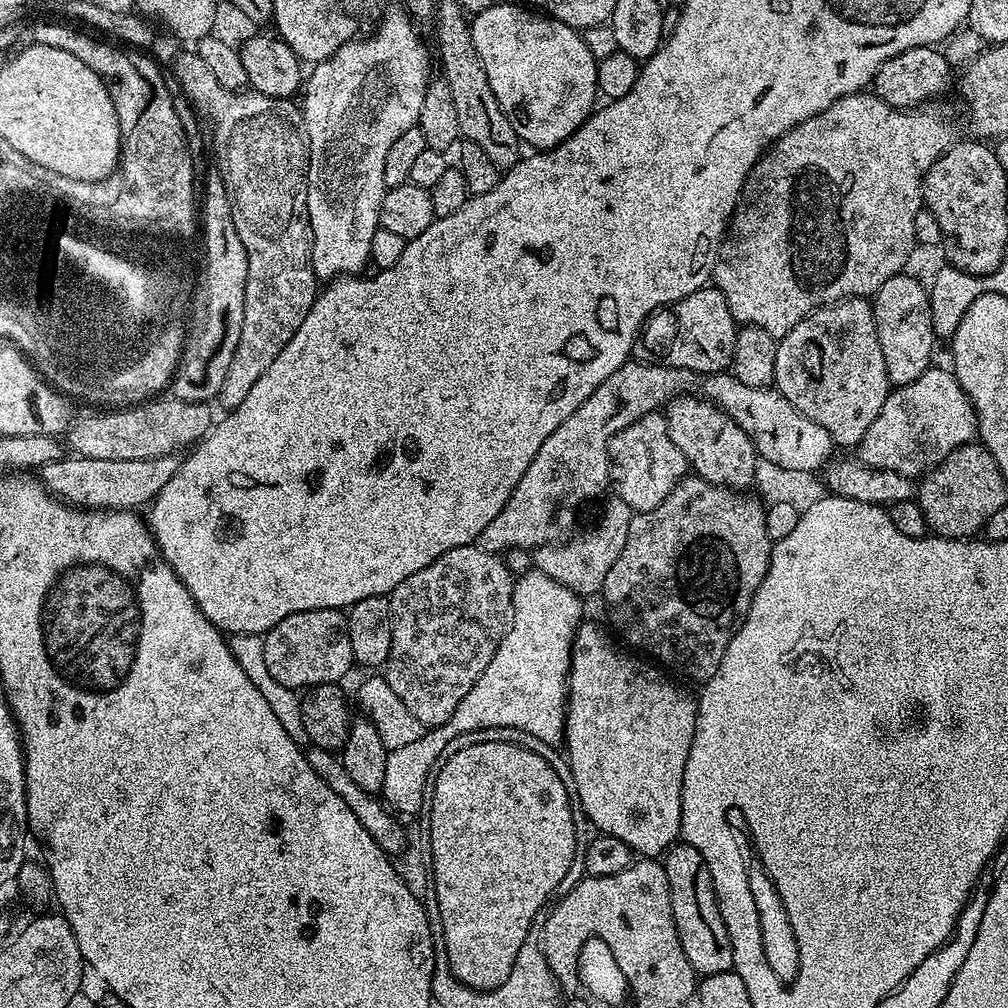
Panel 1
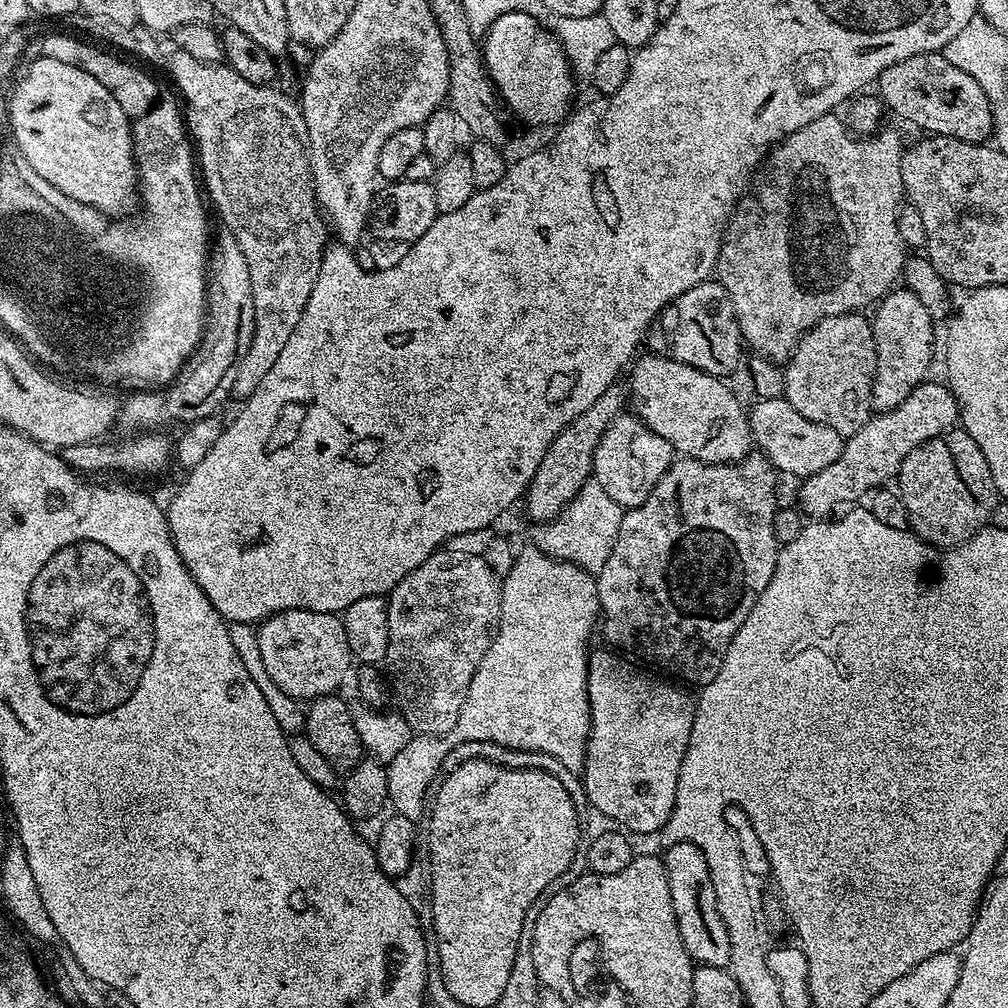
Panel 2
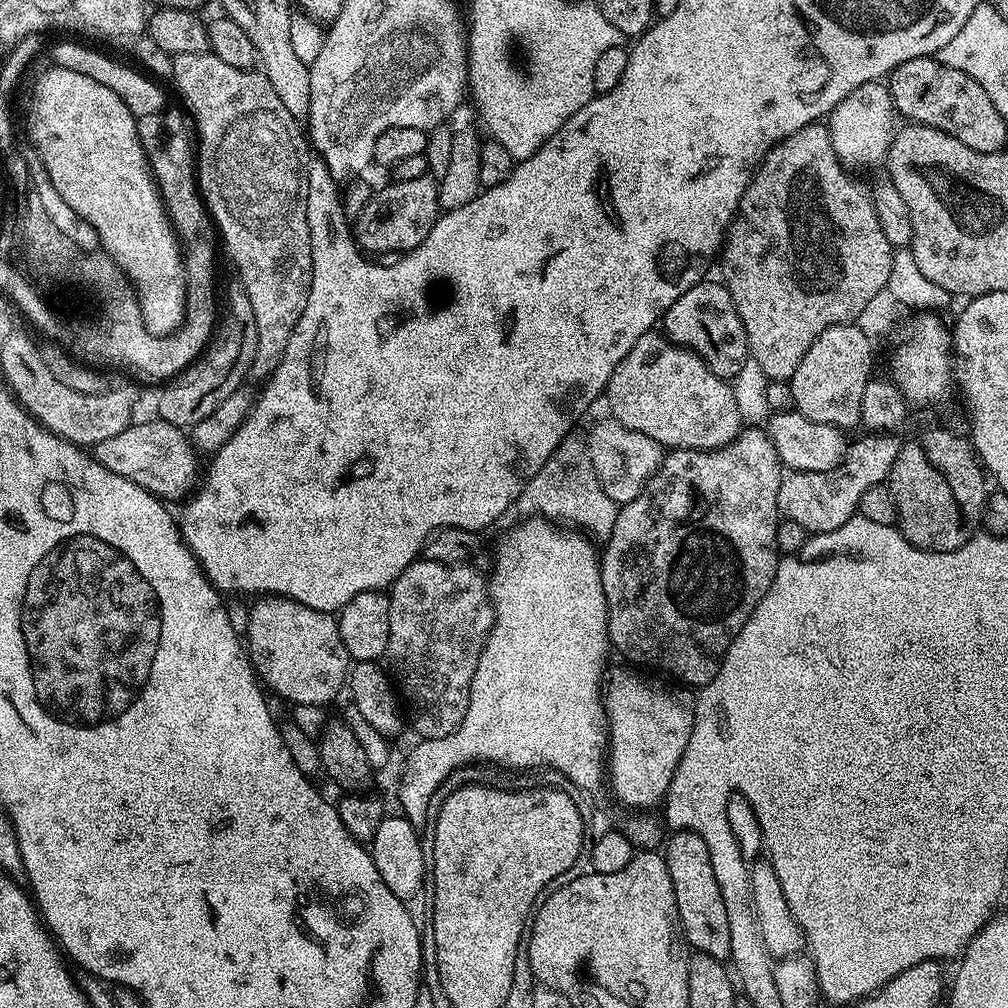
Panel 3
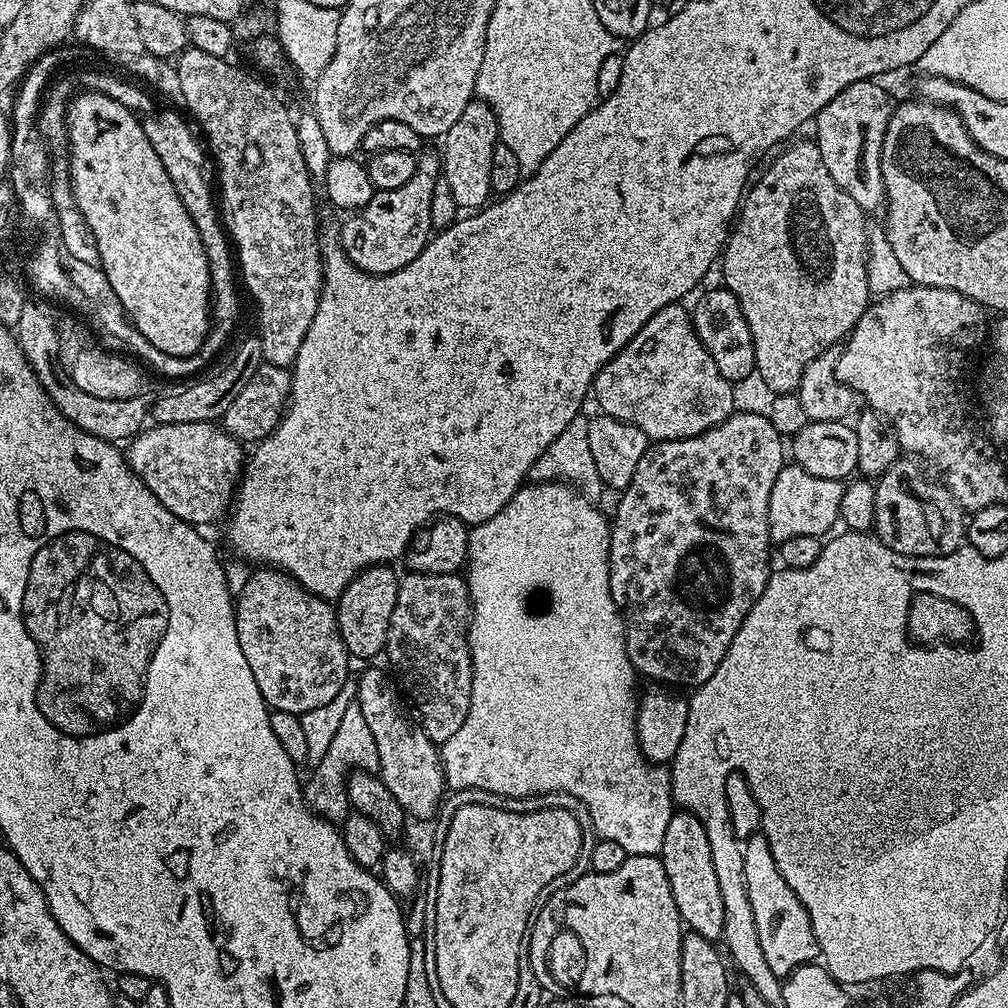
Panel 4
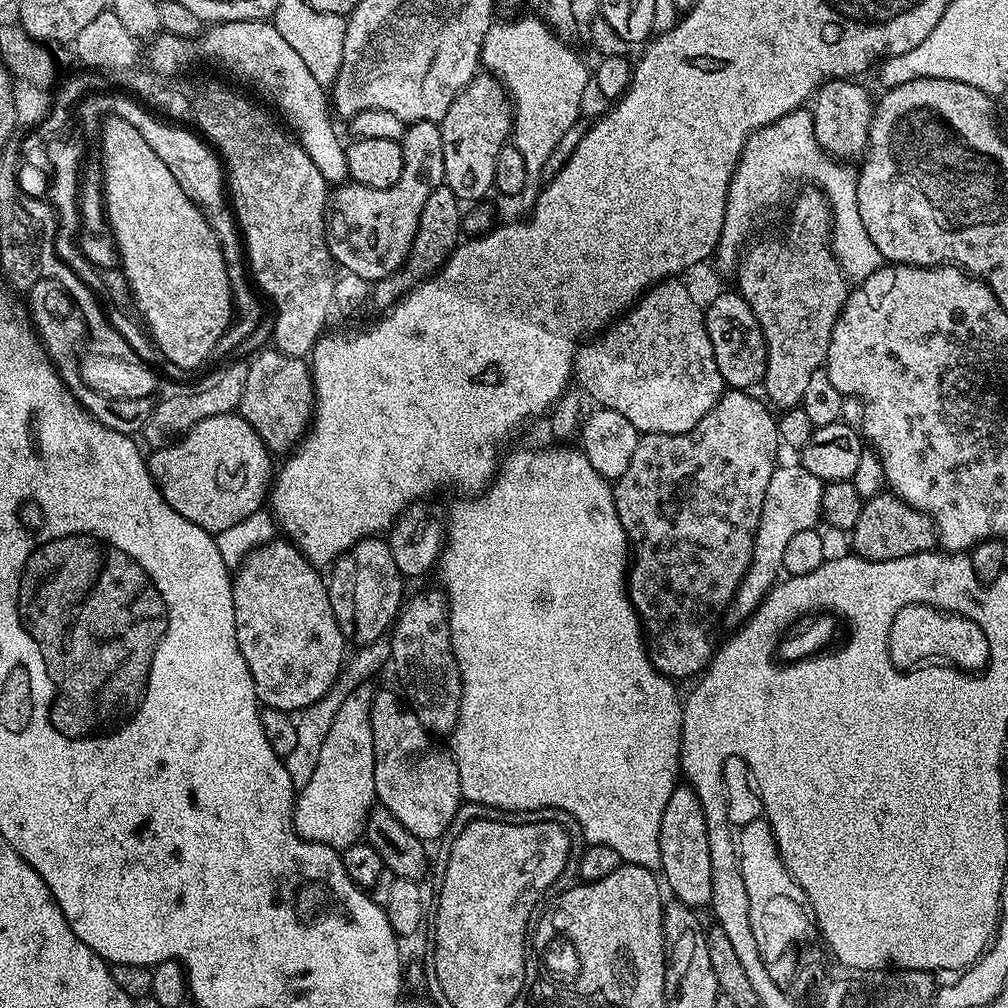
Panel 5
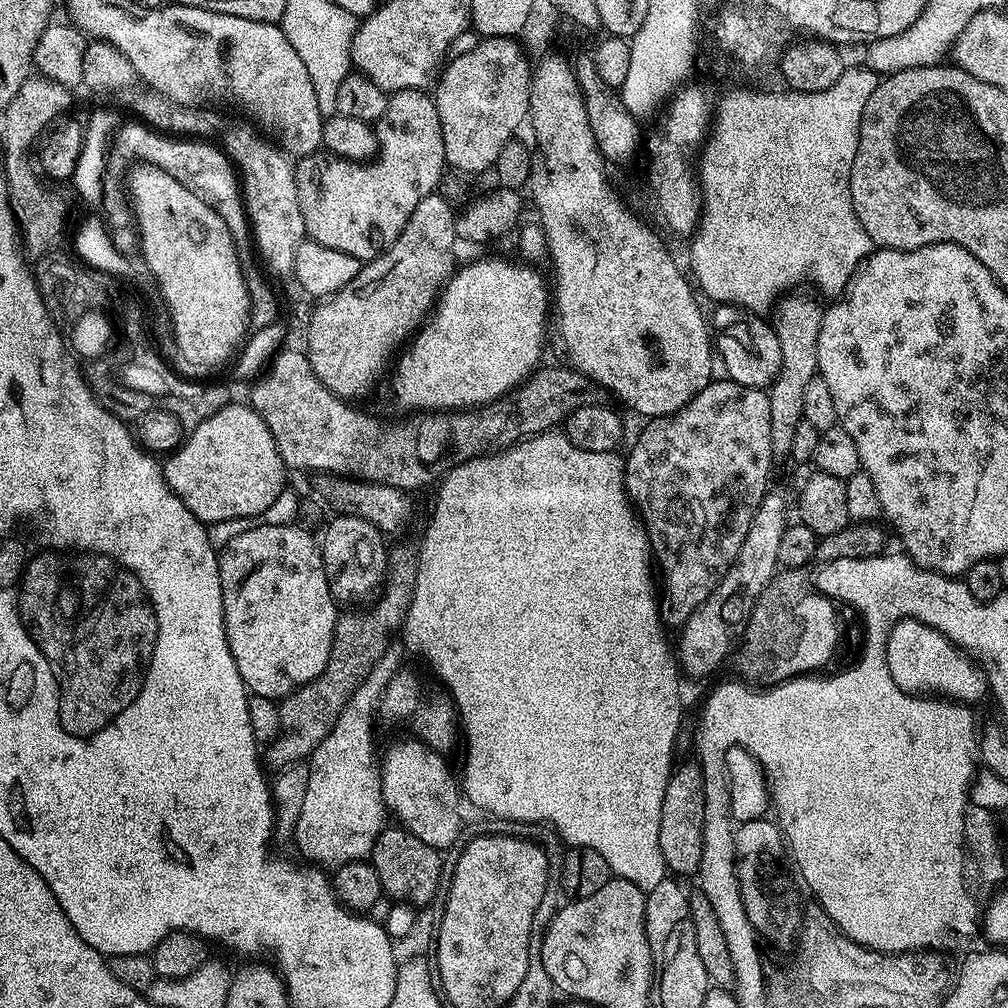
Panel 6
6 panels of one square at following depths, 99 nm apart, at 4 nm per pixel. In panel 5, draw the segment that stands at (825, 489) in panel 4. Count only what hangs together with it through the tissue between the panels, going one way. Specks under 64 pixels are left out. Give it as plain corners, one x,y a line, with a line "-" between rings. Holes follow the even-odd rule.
799,462
781,463
774,470
770,478
770,486
766,486
766,498
762,502
762,518
758,518
752,561
738,586
736,595
728,605
726,620
729,620
733,626
743,624
764,600
765,594
769,592
772,585
777,583
782,572
782,557
790,538
794,538
794,534
802,530
816,528
821,523
825,485
825,481
810,474
810,470
806,470

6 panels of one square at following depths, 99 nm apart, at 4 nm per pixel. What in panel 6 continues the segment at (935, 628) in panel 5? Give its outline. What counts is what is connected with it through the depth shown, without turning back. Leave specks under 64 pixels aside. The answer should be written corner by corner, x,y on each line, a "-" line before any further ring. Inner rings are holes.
899,620
887,636
886,654
890,676
903,692
936,693
938,689
950,686
951,699
964,704
975,704
989,691
988,675
983,667
940,631
920,620

